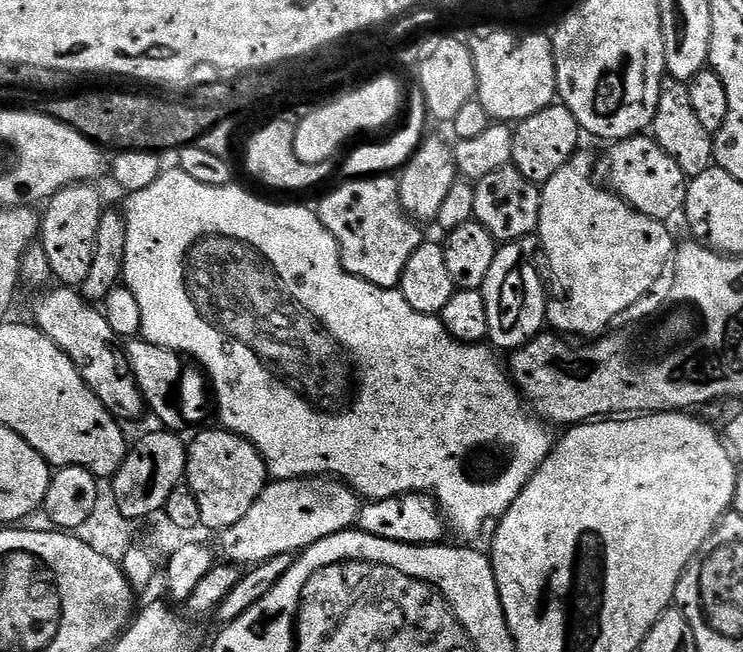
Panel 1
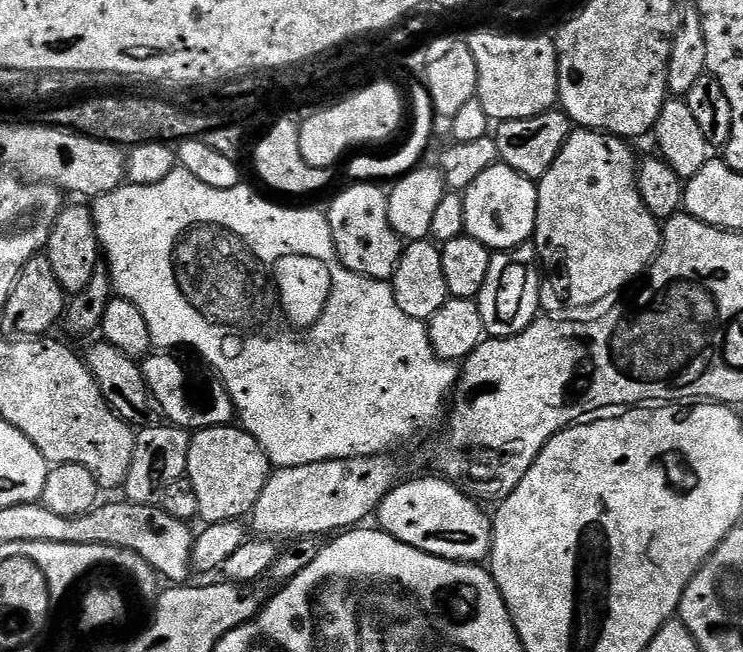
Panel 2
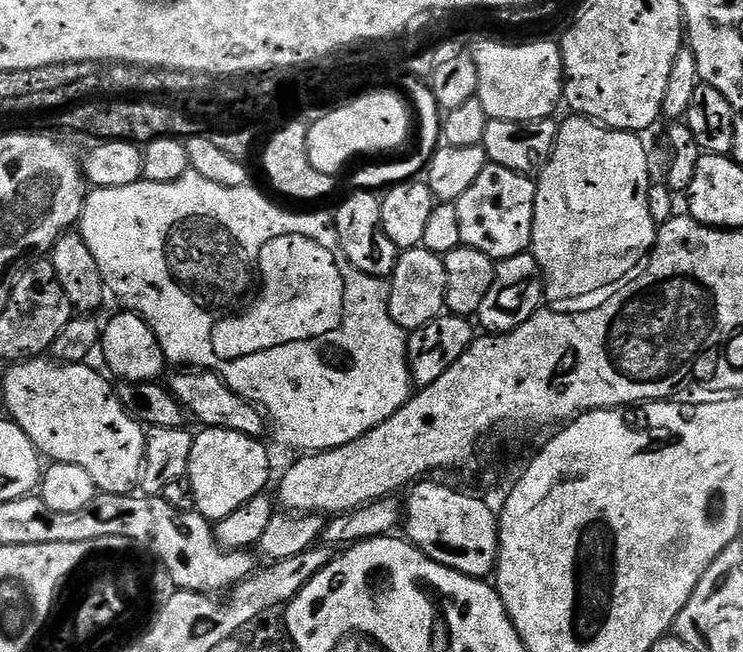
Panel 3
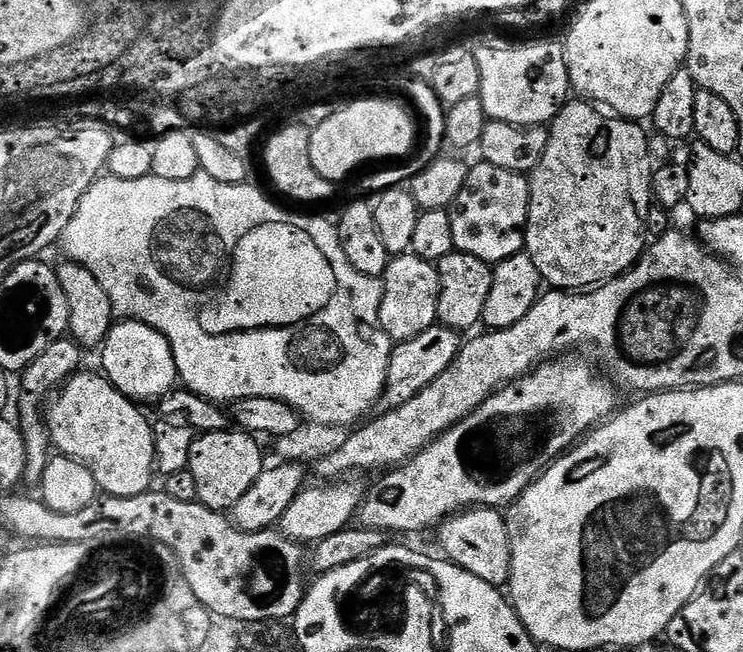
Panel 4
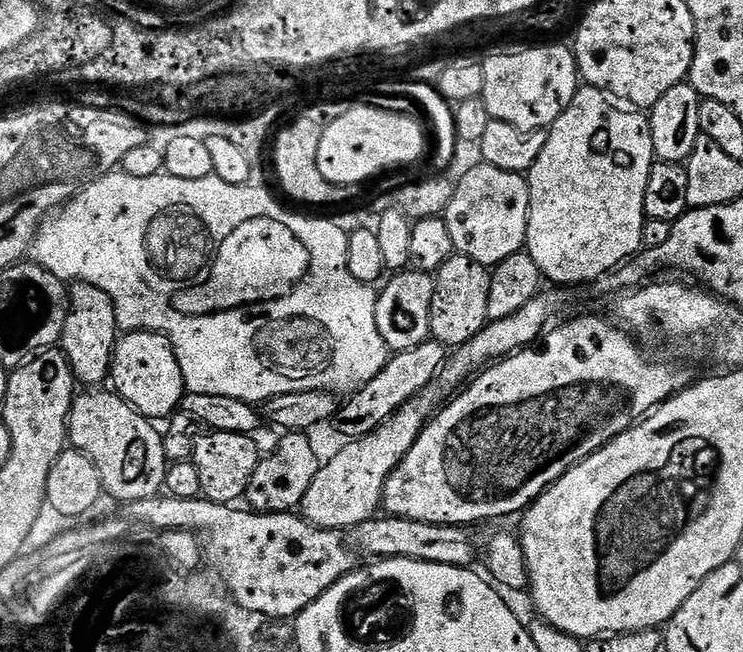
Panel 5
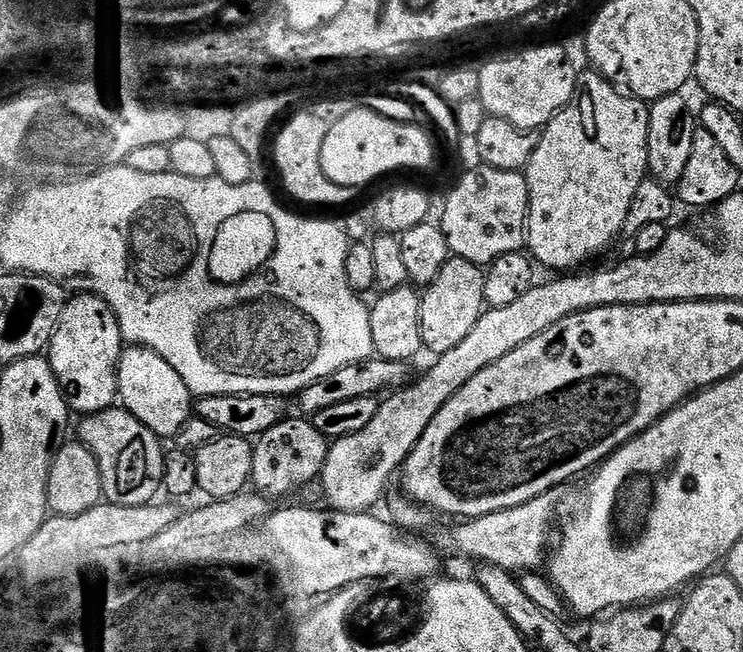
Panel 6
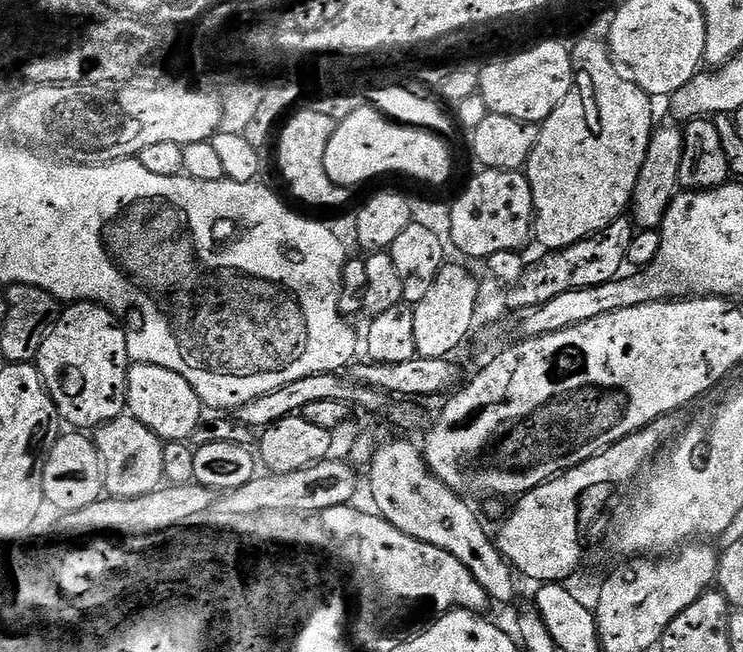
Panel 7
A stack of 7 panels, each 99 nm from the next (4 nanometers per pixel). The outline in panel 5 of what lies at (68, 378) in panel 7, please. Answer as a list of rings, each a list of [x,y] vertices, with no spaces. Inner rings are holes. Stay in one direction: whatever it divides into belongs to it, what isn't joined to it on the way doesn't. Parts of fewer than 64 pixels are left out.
[[[79,282],[73,283],[68,290],[68,317],[64,332],[60,336],[59,347],[62,349],[68,365],[72,368],[72,375],[77,381],[80,380],[84,386],[100,386],[109,379],[112,371],[112,354],[116,351],[118,329],[116,327],[116,311],[114,302],[106,290],[98,290],[98,286],[90,286]]]

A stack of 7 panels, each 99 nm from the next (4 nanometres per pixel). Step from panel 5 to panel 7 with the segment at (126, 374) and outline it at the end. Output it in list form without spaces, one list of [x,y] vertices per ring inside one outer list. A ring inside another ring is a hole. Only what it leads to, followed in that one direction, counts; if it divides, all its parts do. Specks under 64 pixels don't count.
[[[133,363],[128,370],[127,411],[138,422],[146,425],[157,437],[165,442],[187,441],[197,430],[202,405],[198,394],[174,370],[166,370],[153,364]]]

